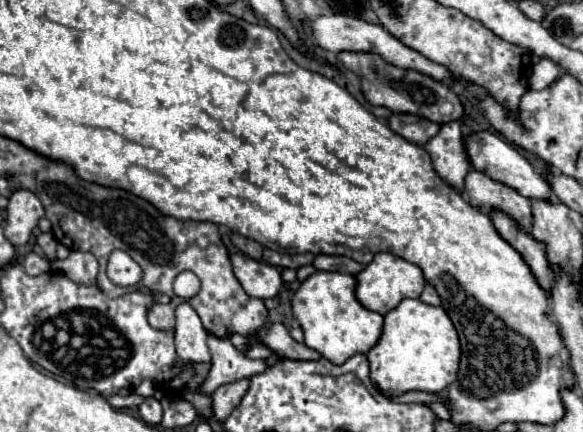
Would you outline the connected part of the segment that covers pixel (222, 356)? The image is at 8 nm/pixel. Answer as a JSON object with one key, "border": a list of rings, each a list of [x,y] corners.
{"border":[[[227,339],[227,343],[223,343],[223,341],[209,343],[209,347],[211,347],[213,365],[211,365],[205,381],[201,381],[201,385],[197,387],[197,393],[211,395],[217,387],[221,387],[225,383],[233,383],[243,377],[253,377],[267,369],[265,361],[247,359],[243,353],[239,353],[233,347],[233,343],[229,339]]]}

